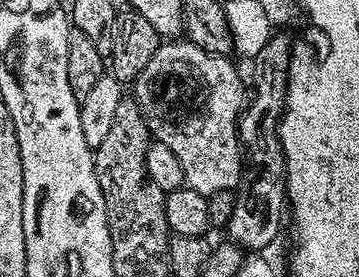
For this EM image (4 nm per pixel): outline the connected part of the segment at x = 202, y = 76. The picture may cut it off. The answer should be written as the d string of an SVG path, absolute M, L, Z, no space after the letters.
M167 40L159 45L157 52L153 52L153 60L149 60L149 64L145 64L145 68L141 68L141 72L137 75L133 83L133 89L135 89L133 99L143 114L144 122L148 126L148 132L152 139L165 144L165 148L169 148L169 152L173 152L173 156L177 156L177 160L181 160L181 170L186 186L208 196L221 192L222 190L234 191L245 178L245 151L239 141L238 127L239 116L243 113L245 105L245 90L243 94L243 82L239 79L239 74L235 71L235 66L230 62L231 60L230 57L222 54L206 54L205 51L194 46L188 40Z

